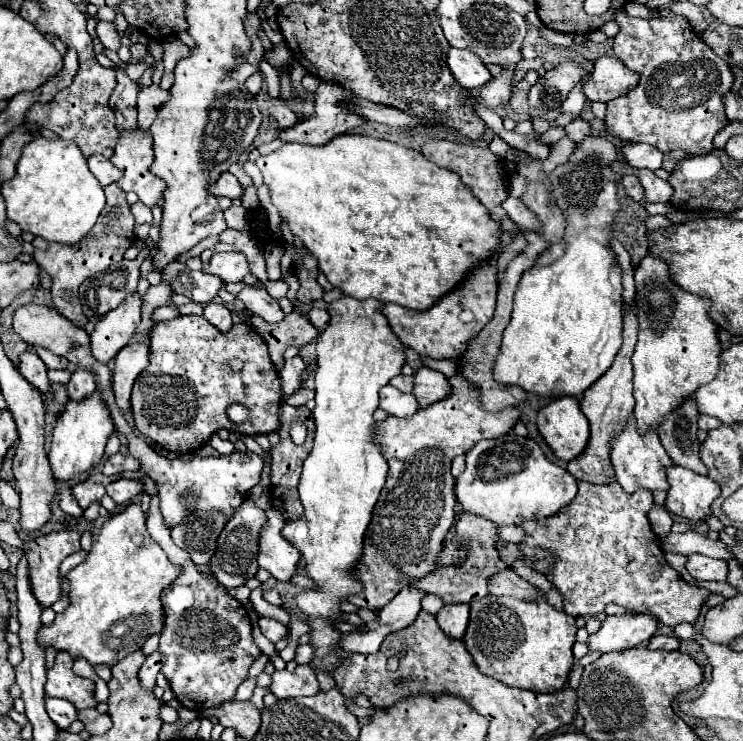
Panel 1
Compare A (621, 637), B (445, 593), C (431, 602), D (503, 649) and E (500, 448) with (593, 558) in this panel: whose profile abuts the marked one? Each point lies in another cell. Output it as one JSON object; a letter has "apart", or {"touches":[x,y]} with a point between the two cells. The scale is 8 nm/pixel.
{"A":{"touches":[649,614]},"B":{"touches":[520,551]},"C":"apart","D":{"touches":[568,614]},"E":{"touches":[555,513]}}

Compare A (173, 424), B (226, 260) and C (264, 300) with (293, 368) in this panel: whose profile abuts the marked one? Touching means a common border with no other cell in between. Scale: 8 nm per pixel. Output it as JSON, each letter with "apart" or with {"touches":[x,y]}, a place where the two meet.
{"A":{"touches":[280,383]},"B":"apart","C":"apart"}

